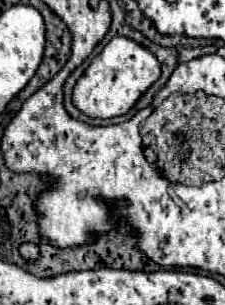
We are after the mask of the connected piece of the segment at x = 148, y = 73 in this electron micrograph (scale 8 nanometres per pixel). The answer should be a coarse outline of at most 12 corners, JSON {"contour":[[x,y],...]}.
{"contour":[[112,37],[76,81],[88,117],[124,115],[158,79],[160,63]]}

